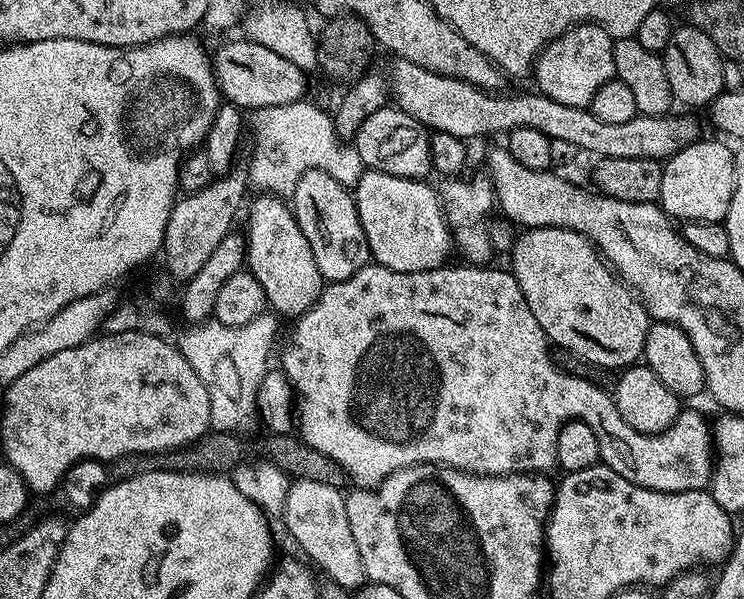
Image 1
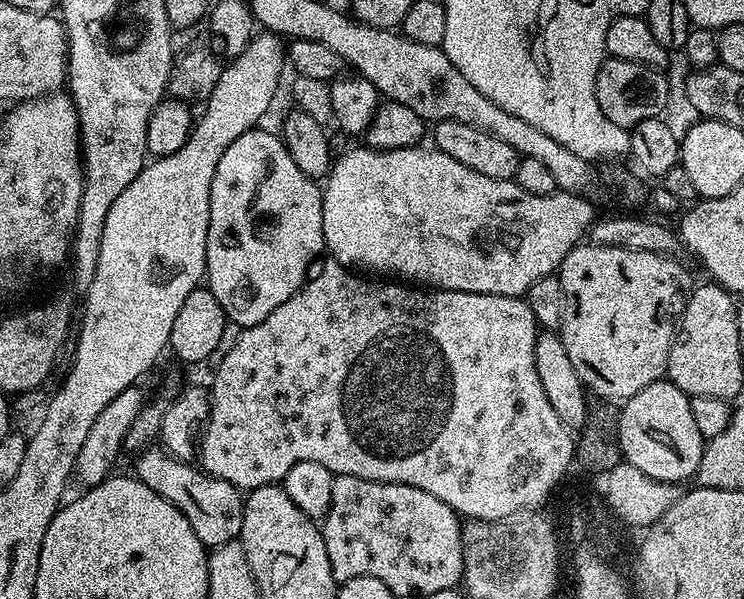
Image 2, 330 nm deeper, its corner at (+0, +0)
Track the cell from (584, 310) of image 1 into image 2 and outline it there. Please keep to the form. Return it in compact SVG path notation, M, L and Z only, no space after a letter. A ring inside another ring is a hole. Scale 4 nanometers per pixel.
M581 242L566 254L558 275L564 295L558 335L566 346L566 354L570 354L570 362L574 362L574 370L578 370L578 378L589 393L623 402L667 373L674 321L683 311L686 290L694 284L676 258Z

